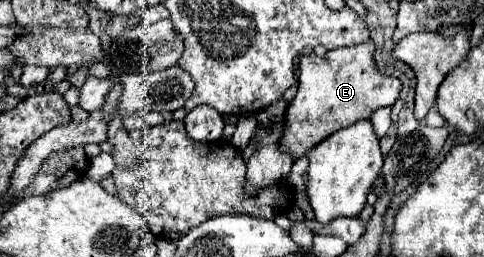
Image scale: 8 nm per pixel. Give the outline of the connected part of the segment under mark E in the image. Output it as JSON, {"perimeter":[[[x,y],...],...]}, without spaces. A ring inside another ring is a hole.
{"perimeter":[[[370,40],[356,46],[328,50],[324,56],[308,54],[300,58],[300,86],[296,98],[286,110],[286,134],[282,138],[282,150],[294,154],[294,160],[304,156],[306,150],[328,138],[332,132],[370,118],[374,110],[392,106],[396,102],[402,90],[402,82],[378,70],[374,50],[376,44]]]}

